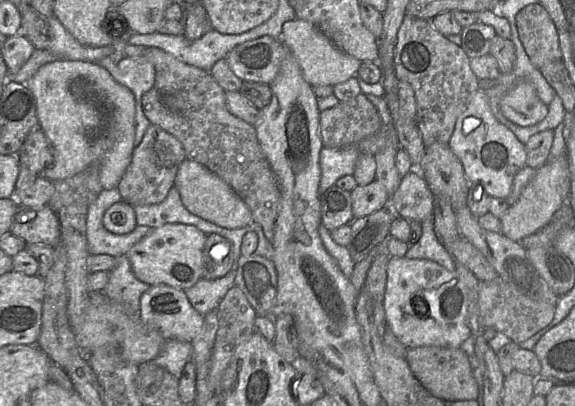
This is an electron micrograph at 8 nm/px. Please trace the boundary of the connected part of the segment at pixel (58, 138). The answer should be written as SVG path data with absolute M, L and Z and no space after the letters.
M57 59L39 68L26 83L35 99L38 126L52 149L52 162L42 175L56 182L83 171L92 162L92 147L87 134L87 117L91 115L91 105L78 99L72 91L77 81L88 83L104 102L104 129L112 137L112 146L101 159L99 178L104 189L112 189L117 187L132 160L135 148L135 97L96 63Z

